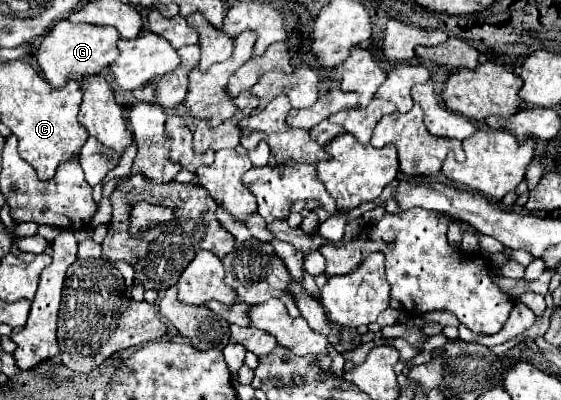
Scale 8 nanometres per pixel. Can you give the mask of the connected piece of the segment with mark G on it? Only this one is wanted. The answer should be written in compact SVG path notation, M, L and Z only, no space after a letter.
M61 19L43 37L35 57L37 57L37 63L39 63L45 79L53 87L63 87L65 81L73 79L73 77L95 75L95 73L101 73L105 67L109 67L119 57L119 47L117 47L119 39L121 39L121 35L115 27L71 23L69 19Z

